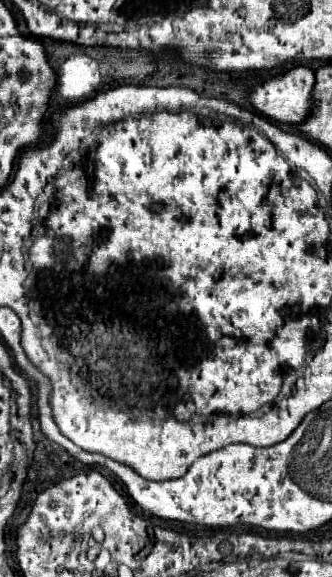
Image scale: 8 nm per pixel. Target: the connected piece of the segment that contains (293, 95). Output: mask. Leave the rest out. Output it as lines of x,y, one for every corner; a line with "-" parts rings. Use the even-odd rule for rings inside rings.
296,66
296,68
288,70
282,76
270,78
264,84
256,86
256,90
250,96
250,102
258,112
262,112
264,116
268,116
276,122
284,122
284,124
290,124
290,126
300,126
310,118
310,114
314,110
314,100
312,100
314,98
312,96
314,84
316,84
314,72
306,66

